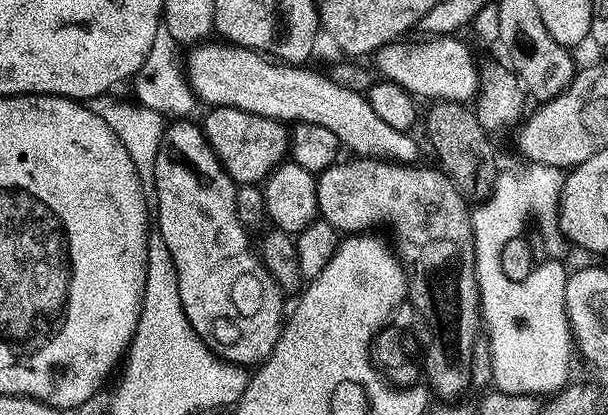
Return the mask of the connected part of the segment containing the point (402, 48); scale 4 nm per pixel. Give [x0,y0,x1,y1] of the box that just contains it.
[375,35,482,103]

